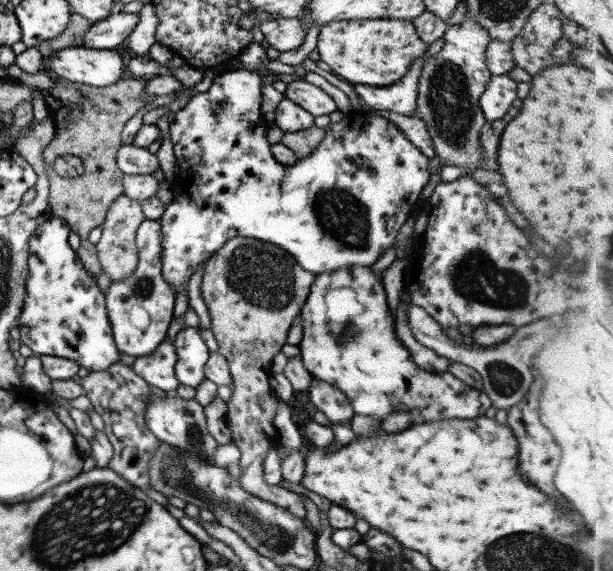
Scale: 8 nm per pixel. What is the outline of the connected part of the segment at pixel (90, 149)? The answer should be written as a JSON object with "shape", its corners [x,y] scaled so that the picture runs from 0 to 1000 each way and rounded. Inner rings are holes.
{"shape":[[[86,133],[90,151],[60,154],[75,182],[77,205],[88,212],[91,233],[70,263],[69,277],[75,289],[78,313],[78,359],[85,382],[106,389],[116,406],[129,413],[131,429],[122,438],[135,469],[158,485],[166,475],[153,427],[142,422],[150,399],[165,396],[181,356],[199,340],[199,310],[189,291],[189,268],[197,256],[196,231],[207,210],[227,189],[245,180],[250,172],[233,175],[233,156],[241,138],[217,138],[206,133],[173,152],[150,152]],[[114,271],[134,285],[134,298],[122,312],[91,308],[82,289],[98,273]]]}

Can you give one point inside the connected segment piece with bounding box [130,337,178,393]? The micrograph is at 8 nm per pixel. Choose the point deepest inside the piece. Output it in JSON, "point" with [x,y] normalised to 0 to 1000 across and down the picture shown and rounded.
{"point":[254,646]}

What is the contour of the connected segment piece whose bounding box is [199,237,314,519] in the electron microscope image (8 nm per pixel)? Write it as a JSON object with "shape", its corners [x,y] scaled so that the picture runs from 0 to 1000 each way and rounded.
{"shape":[[[383,415],[369,420],[357,438],[341,448],[331,462],[331,480],[325,497],[325,513],[344,560],[343,578],[356,602],[354,618],[370,632],[372,650],[378,662],[380,687],[367,704],[369,739],[378,776],[390,786],[392,851],[403,865],[419,869],[423,876],[432,876],[455,890],[468,891],[478,904],[491,909],[498,905],[494,870],[488,863],[457,853],[455,848],[436,849],[429,839],[426,813],[436,788],[450,771],[452,760],[444,736],[449,716],[457,713],[457,702],[440,687],[442,629],[460,613],[468,578],[499,527],[511,490],[512,480],[494,473],[465,438],[426,420]]]}

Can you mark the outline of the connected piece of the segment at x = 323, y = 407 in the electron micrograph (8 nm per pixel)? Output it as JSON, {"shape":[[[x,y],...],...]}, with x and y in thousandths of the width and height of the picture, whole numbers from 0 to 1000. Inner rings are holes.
{"shape":[[[511,662],[499,685],[507,708],[522,718],[540,743],[569,743],[573,725],[576,725],[573,702],[560,694],[560,687],[550,678]]]}

